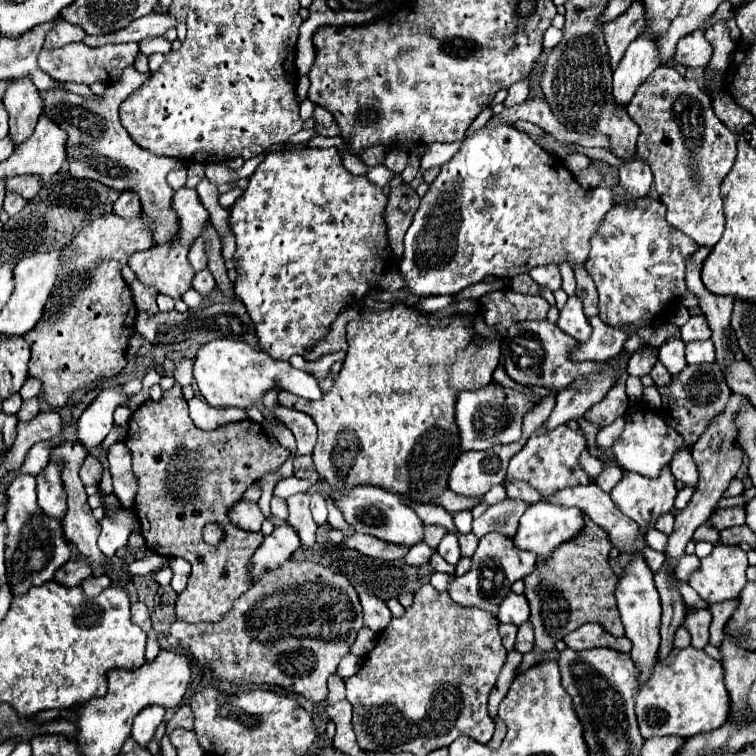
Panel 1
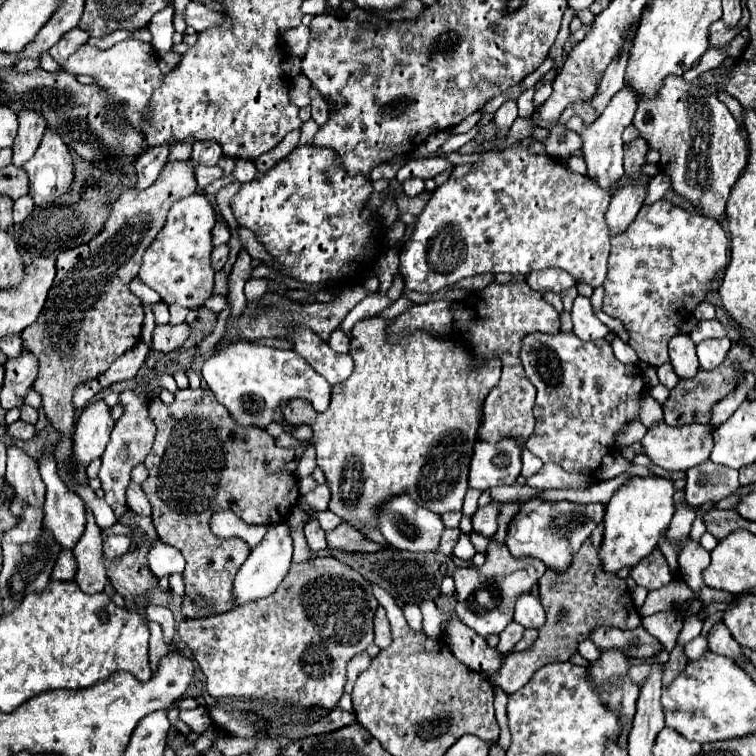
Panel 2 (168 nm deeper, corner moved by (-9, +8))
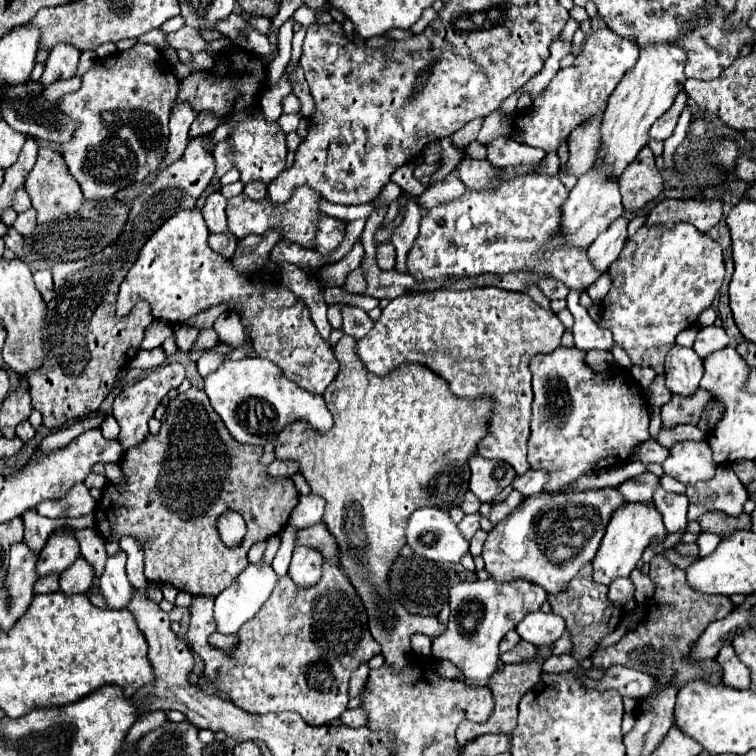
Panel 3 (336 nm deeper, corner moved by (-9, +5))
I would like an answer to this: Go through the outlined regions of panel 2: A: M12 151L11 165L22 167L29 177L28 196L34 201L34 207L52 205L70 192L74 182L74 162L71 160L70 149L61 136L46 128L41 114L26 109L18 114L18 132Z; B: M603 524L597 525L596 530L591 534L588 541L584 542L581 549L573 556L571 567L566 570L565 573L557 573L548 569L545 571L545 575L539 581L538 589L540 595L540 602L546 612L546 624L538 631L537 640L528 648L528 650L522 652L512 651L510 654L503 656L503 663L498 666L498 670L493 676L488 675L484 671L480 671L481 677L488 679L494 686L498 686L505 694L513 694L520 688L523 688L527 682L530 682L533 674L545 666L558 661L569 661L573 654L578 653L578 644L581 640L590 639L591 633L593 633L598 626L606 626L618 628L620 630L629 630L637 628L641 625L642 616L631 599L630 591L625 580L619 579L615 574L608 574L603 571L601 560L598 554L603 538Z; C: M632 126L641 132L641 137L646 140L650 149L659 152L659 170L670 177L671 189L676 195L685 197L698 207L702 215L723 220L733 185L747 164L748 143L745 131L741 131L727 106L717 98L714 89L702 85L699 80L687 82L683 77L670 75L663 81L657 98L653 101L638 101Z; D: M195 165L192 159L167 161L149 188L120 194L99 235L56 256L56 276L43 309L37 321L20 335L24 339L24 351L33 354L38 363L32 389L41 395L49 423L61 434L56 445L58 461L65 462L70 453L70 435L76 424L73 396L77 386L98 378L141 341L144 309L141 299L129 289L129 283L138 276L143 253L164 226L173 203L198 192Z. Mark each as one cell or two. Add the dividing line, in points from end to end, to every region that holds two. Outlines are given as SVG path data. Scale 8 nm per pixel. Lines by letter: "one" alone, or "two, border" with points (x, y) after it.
A: two, border (46, 128), (34, 153), (21, 166)
B: one
C: one
D: one

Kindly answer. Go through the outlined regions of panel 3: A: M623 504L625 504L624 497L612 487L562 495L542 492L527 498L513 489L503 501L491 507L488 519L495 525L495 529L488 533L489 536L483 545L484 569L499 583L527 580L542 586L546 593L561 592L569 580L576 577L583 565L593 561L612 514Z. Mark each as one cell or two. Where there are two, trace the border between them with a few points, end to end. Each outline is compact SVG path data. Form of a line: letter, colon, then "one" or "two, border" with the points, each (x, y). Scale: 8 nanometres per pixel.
A: two, border (524, 498), (510, 513), (495, 525)

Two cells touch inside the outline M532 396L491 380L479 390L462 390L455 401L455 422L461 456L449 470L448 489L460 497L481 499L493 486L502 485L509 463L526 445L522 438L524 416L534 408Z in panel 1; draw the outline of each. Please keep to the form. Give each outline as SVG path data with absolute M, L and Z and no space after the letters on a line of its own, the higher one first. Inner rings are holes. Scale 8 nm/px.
M491 380L479 390L462 390L455 401L455 422L461 451L490 450L497 445L511 445L522 438L524 416L534 408L532 396L507 388Z
M526 440L497 445L490 450L463 451L449 470L448 489L460 497L481 499L493 486L502 485L509 463Z

